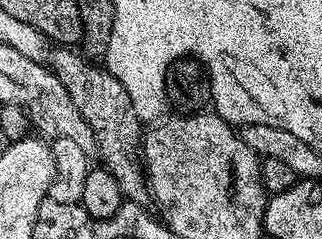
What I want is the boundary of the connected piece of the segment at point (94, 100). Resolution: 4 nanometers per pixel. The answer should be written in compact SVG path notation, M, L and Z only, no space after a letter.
M56 47L53 50L53 53L52 50L50 53L50 68L58 75L58 79L62 79L62 87L66 87L70 99L74 99L74 107L78 107L82 119L90 123L90 131L94 131L96 140L96 153L104 160L101 161L103 168L108 169L110 175L114 175L114 179L118 179L118 187L122 187L125 198L131 204L147 206L150 201L150 190L142 160L142 123L134 111L134 103L130 103L130 95L126 95L126 87L122 87L122 83L118 83L118 79L114 79L112 72L103 64L86 59L83 52L72 47Z

